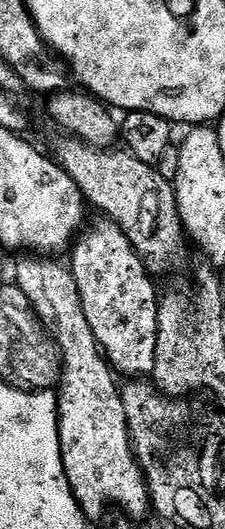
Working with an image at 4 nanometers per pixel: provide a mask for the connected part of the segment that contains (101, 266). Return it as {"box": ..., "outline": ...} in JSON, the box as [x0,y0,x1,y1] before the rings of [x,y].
{"box":[70,220,158,380],"outline":[[[99,220],[75,239],[71,247],[70,265],[74,280],[78,280],[78,288],[82,296],[82,308],[86,308],[86,320],[90,320],[90,328],[94,328],[94,336],[98,340],[101,351],[108,359],[108,365],[117,375],[129,374],[132,380],[140,380],[151,375],[154,368],[154,352],[158,344],[158,290],[153,275],[144,266],[144,259],[137,254],[130,240],[122,232],[122,228],[111,220]]]}

